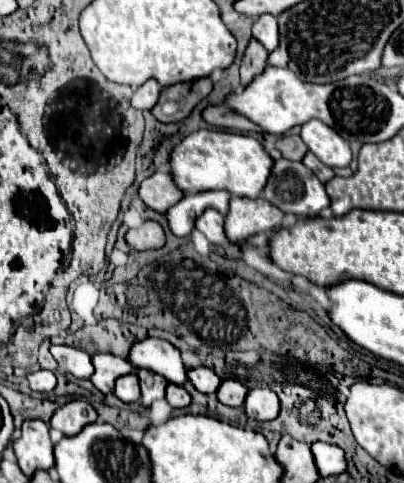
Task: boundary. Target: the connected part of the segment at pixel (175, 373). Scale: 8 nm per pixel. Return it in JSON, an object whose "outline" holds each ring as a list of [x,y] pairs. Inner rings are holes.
{"outline":[[[145,338],[131,346],[129,358],[135,368],[145,368],[161,374],[171,384],[183,384],[187,380],[187,372],[181,362],[179,350],[161,338]]]}

